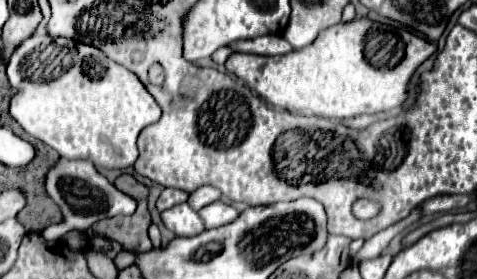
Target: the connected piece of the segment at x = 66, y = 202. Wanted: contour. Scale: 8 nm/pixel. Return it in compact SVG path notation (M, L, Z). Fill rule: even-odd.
M59 158L45 176L45 190L55 200L55 204L61 208L63 220L59 224L47 226L41 236L45 240L61 240L67 232L79 230L85 232L93 222L101 220L103 216L115 216L115 214L133 214L135 212L135 198L129 194L117 190L103 174L95 170L95 166L87 160L67 160Z

